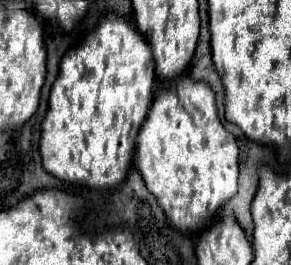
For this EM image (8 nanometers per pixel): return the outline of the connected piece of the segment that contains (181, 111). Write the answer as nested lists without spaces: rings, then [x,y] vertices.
[[[183,76],[179,84],[175,78],[159,88],[139,130],[135,154],[147,190],[159,200],[167,220],[185,234],[205,228],[237,192],[239,148],[219,122],[215,94],[205,82]]]

